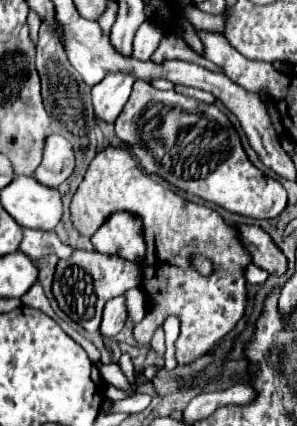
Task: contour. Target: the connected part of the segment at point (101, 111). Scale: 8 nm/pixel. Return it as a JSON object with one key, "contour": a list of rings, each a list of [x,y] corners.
{"contour":[[[109,73],[101,83],[97,83],[91,91],[95,117],[107,123],[115,123],[129,99],[133,83],[135,77],[129,73]]]}

